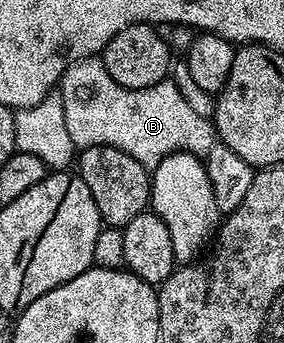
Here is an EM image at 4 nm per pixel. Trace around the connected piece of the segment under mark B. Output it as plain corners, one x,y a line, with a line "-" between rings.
84,58
70,64
61,77
61,99
65,110
65,126
69,129
69,138
73,138
76,149
108,144
117,150
125,150
137,162
153,170
167,156
175,152
192,152
203,158
207,151
217,143
215,126
210,119
199,116
199,112
183,97
183,92
172,82
154,84
148,88
126,88
117,82
105,70
102,59

